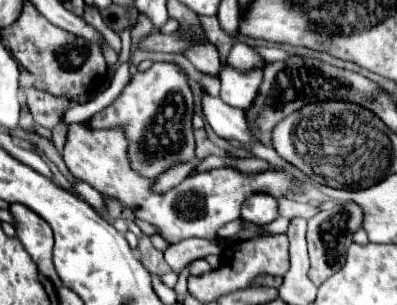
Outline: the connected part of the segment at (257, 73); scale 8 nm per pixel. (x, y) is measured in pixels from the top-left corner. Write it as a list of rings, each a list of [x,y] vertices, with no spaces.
[[[225,63],[221,79],[223,79],[221,81],[221,99],[227,105],[247,111],[259,95],[259,87],[263,83],[263,69],[255,67],[249,71],[239,71]]]

